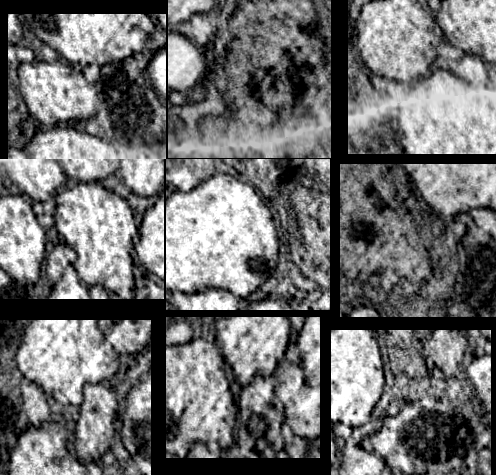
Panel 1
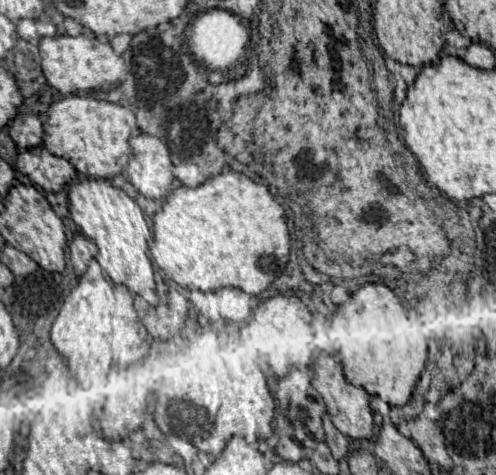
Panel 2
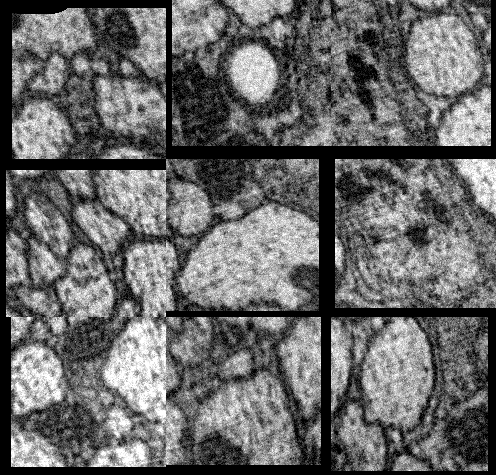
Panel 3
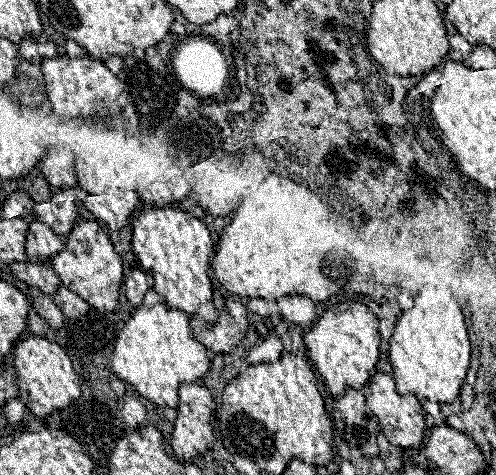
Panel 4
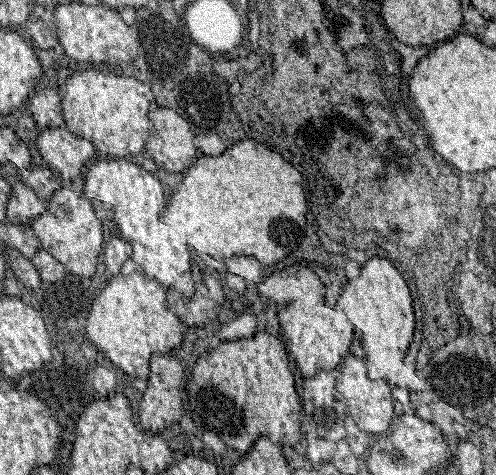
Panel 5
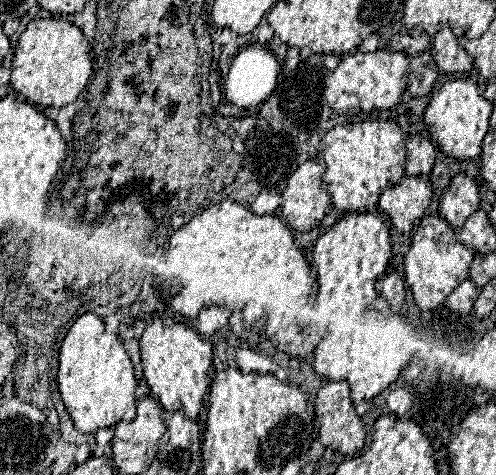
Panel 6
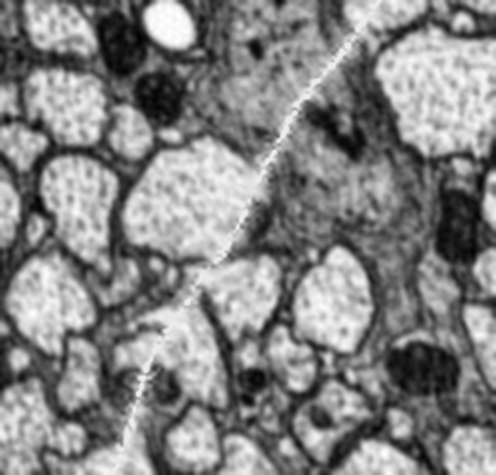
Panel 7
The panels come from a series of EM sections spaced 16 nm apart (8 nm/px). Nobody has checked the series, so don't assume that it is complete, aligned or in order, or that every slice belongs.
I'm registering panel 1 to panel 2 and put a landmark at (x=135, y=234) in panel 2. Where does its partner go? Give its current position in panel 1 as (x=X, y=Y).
(x=120, y=234)

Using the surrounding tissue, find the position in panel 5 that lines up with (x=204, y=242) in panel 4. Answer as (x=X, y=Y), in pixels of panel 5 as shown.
(x=156, y=196)

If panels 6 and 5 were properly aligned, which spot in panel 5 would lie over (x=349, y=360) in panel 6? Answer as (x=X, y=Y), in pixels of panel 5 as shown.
(x=147, y=334)

